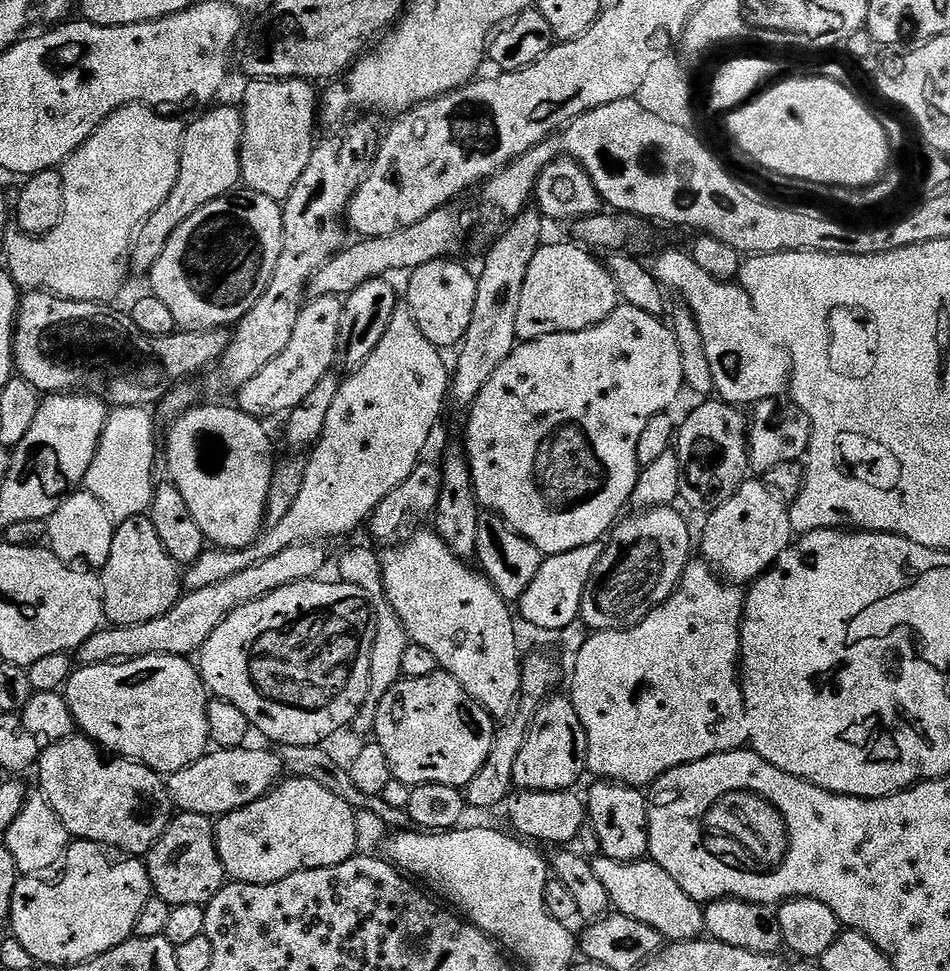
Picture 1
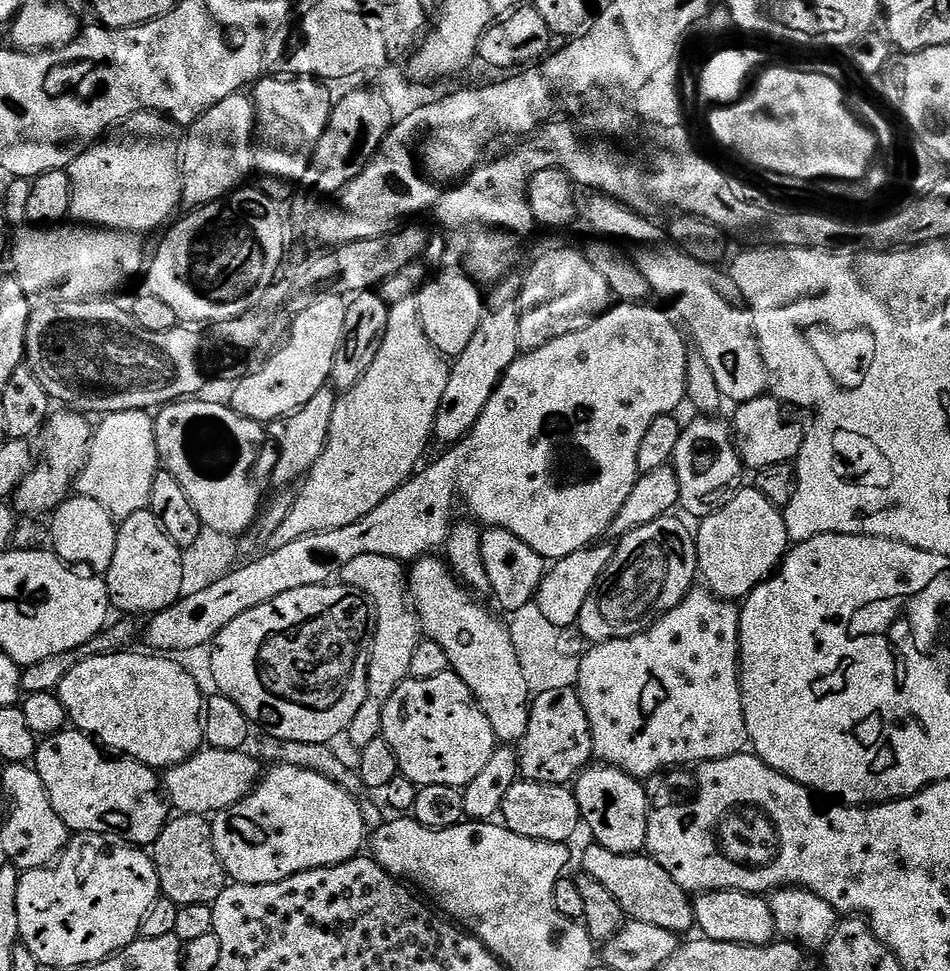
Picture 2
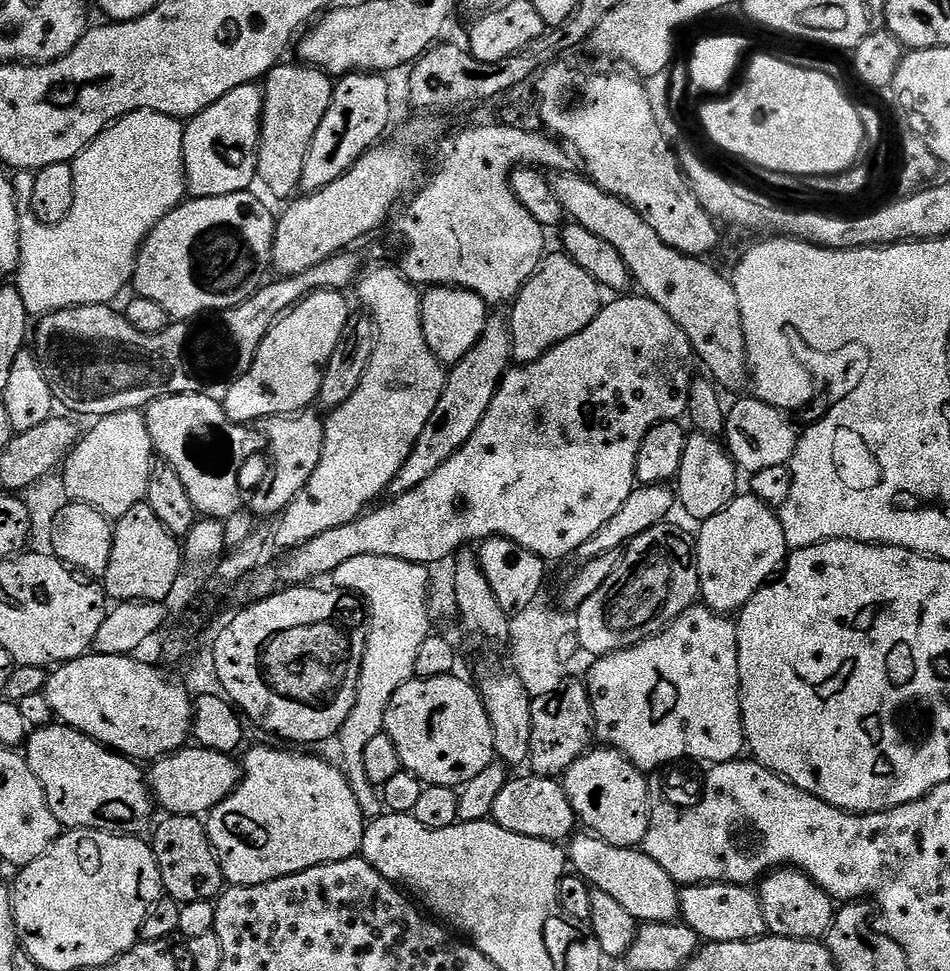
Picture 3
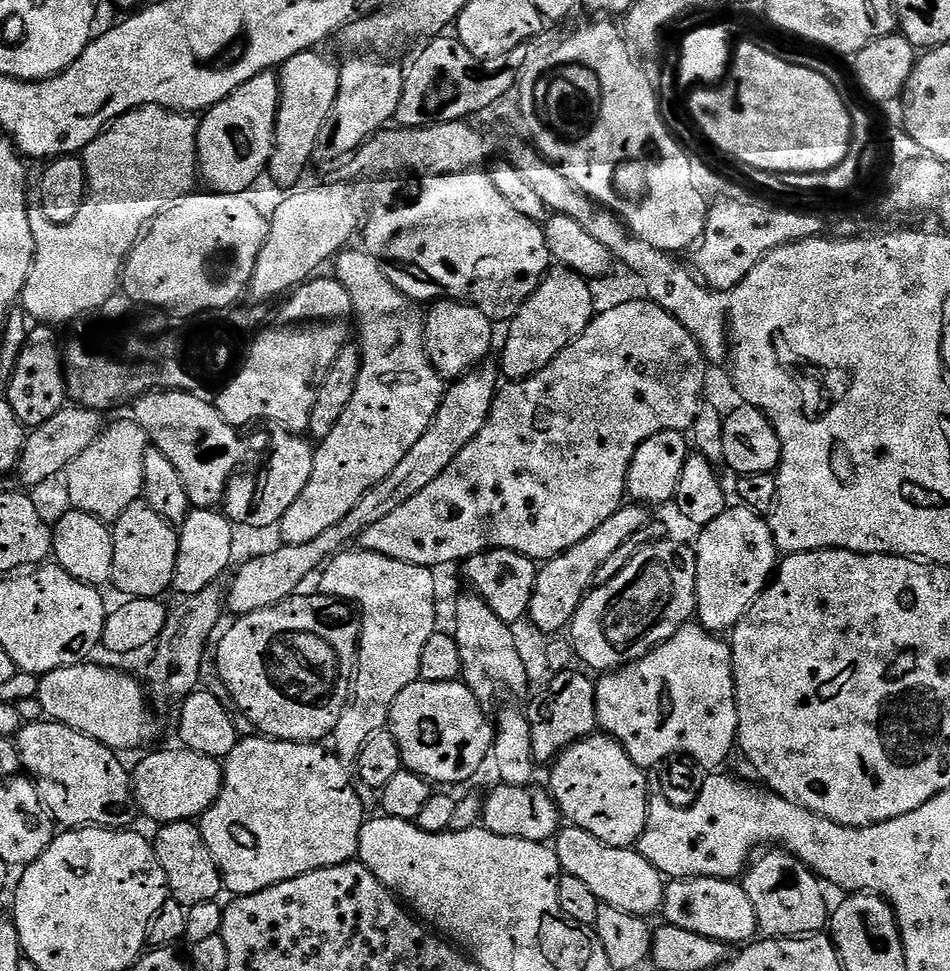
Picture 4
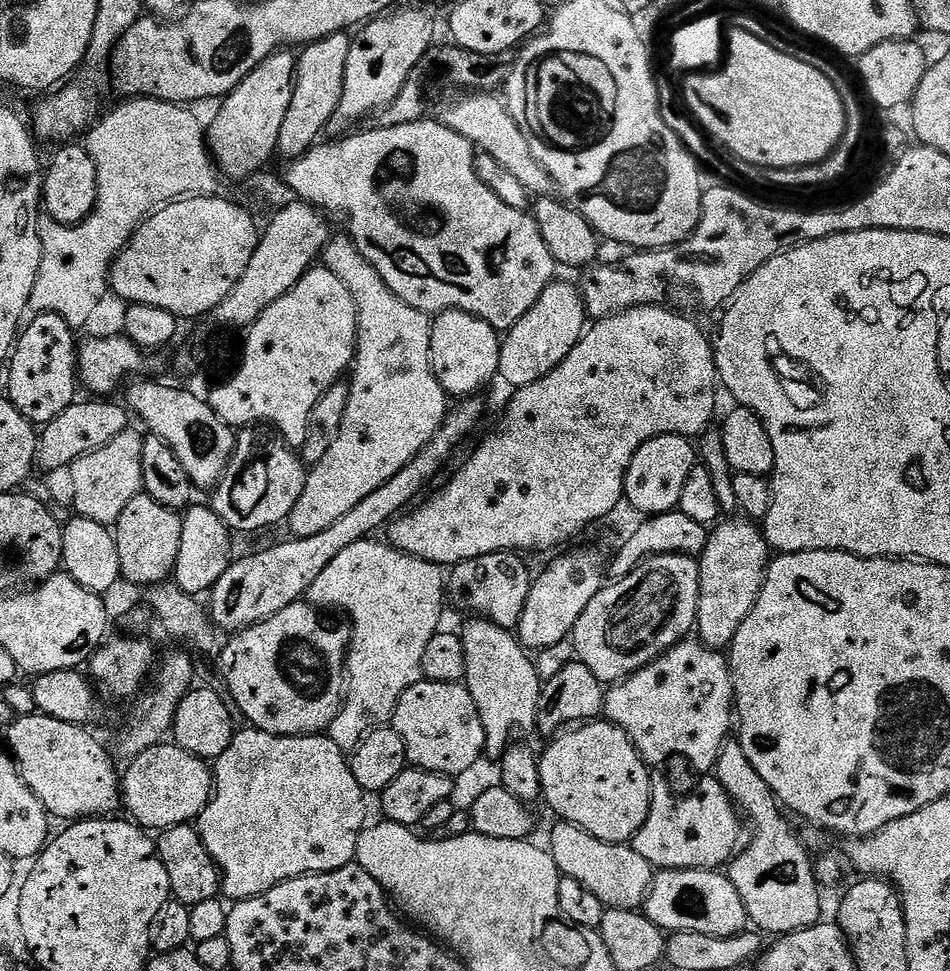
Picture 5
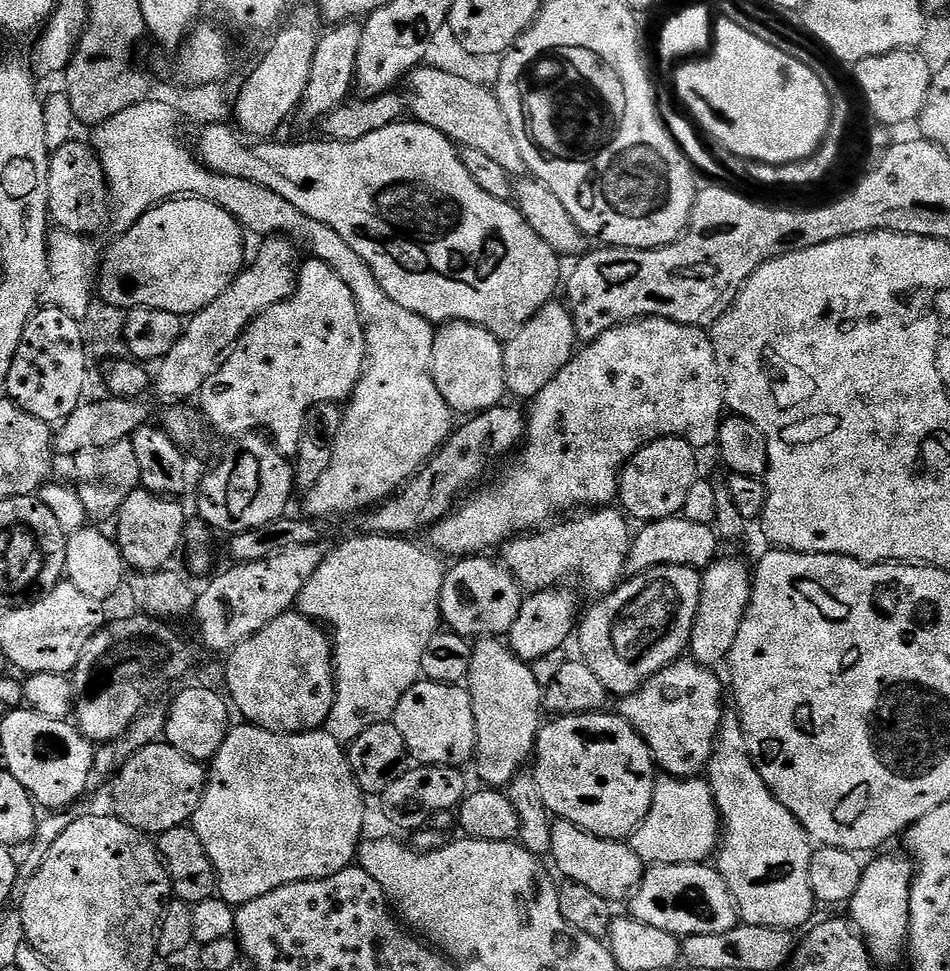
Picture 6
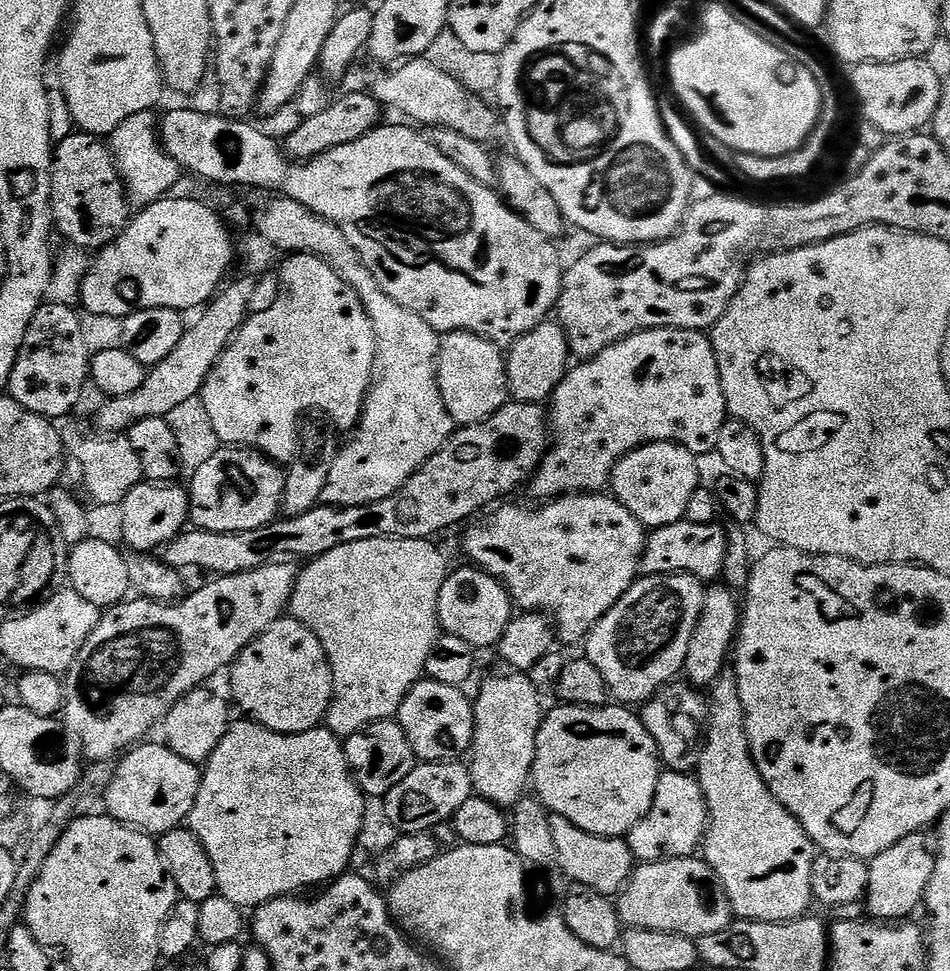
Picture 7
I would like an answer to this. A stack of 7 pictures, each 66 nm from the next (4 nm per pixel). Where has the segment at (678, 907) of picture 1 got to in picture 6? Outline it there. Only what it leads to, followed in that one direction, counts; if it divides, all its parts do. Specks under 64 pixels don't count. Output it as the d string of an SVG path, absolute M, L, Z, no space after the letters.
M559 818L552 822L550 860L556 863L564 880L573 880L578 882L578 886L587 886L589 890L594 890L594 894L599 894L610 902L627 901L640 885L640 879L646 871L644 861L638 858L638 854L634 854L631 843L591 836L569 820Z

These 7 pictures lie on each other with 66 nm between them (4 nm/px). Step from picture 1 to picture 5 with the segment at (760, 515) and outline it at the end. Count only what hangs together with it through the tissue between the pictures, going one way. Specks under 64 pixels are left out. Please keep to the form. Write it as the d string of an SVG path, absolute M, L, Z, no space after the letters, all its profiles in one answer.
M728 518L711 529L708 544L700 553L698 563L700 565L700 601L696 611L698 639L707 648L724 650L731 645L738 626L742 626L746 614L750 614L762 590L764 576L770 563L770 549L763 531L753 521L747 518Z

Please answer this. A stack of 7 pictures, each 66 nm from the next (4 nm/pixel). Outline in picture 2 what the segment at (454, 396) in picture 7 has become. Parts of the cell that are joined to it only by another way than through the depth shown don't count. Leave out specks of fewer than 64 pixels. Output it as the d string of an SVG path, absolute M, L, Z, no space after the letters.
M440 272L433 280L419 285L415 293L418 306L418 318L422 322L422 330L426 330L426 338L435 346L436 351L445 358L455 358L466 350L470 338L478 330L478 322L482 322L485 297L480 296L477 281L473 280L467 272Z

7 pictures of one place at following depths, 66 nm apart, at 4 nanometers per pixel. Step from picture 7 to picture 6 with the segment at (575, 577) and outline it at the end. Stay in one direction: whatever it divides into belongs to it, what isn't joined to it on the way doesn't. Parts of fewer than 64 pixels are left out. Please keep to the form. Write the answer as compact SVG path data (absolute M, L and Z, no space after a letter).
M616 506L584 510L539 530L512 537L503 545L502 563L521 589L529 593L555 588L568 582L571 576L577 576L595 594L607 594L625 579L624 567L634 535L628 524L629 517Z

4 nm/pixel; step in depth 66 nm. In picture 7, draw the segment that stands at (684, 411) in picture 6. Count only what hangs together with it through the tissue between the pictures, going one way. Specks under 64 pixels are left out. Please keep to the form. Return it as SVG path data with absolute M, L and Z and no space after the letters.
M681 328L635 332L606 346L602 354L569 367L550 401L550 447L530 480L530 489L540 502L582 492L599 493L609 487L612 472L622 457L658 442L681 444L697 458L704 458L707 452L715 453L718 434L722 434L722 426L729 418L714 346L705 333Z

